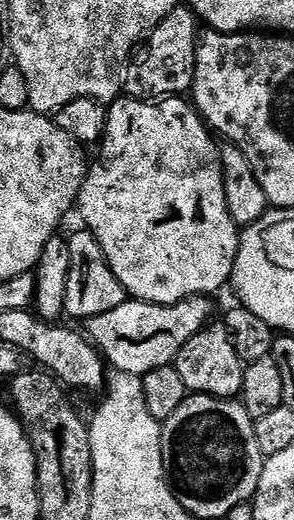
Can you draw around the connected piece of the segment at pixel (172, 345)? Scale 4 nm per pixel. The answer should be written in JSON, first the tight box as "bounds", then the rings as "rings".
{"bounds":[86,296,213,378],"rings":[[[192,296],[181,304],[148,304],[128,298],[118,310],[87,320],[86,335],[115,371],[143,378],[150,370],[169,367],[182,346],[206,327],[213,319],[212,302],[207,296]]]}

